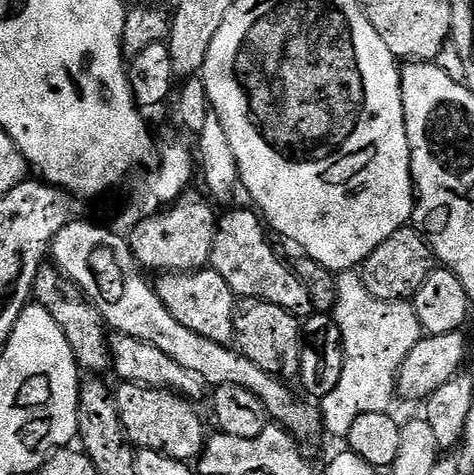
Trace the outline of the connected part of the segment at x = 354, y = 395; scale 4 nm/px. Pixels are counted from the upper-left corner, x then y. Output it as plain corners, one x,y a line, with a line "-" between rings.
357,270
342,271
337,276
337,305
332,314
341,330
344,366
336,389
320,401
320,410
325,432
342,439
357,417
370,412
388,413
392,409
399,367
424,332
411,302
384,302
374,298

